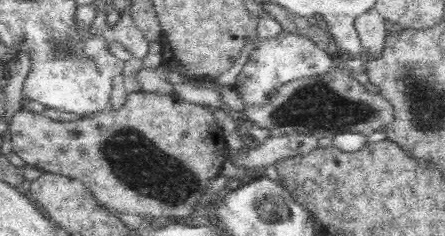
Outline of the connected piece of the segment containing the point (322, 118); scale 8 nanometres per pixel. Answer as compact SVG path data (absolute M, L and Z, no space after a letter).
M348 66L332 67L325 75L306 77L282 85L271 103L264 106L246 106L244 120L271 131L273 137L301 132L317 139L332 139L339 133L371 135L393 123L396 118L394 105L380 92L369 91L352 76Z

